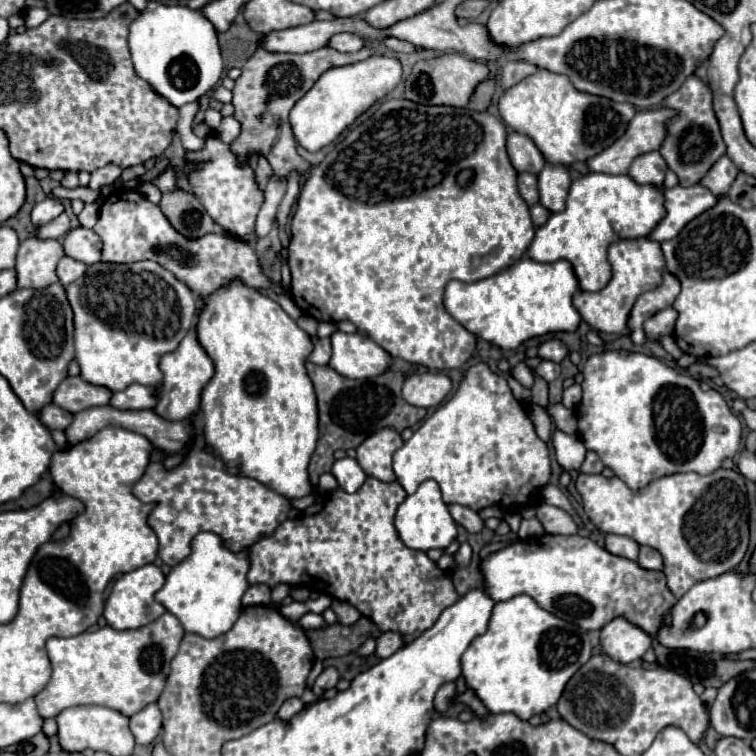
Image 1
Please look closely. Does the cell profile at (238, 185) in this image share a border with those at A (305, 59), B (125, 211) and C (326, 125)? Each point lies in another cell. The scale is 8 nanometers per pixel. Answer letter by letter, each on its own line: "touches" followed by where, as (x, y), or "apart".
A: touches (235, 156)
B: touches (234, 236)
C: apart

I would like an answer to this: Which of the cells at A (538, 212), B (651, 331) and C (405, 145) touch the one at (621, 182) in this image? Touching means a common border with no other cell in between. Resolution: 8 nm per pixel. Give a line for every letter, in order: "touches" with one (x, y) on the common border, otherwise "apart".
A: touches (544, 222)
B: apart
C: touches (530, 242)

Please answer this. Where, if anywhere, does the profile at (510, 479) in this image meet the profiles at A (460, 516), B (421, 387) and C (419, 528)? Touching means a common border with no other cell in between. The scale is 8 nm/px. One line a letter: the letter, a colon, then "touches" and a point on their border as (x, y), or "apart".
A: touches (465, 506)
B: touches (444, 400)
C: touches (439, 490)

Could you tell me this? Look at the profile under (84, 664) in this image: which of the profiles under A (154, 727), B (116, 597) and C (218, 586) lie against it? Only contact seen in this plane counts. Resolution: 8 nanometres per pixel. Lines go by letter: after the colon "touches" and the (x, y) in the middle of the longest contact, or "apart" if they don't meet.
A: touches (142, 708)
B: touches (136, 628)
C: touches (178, 619)

